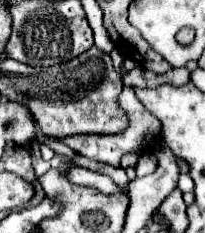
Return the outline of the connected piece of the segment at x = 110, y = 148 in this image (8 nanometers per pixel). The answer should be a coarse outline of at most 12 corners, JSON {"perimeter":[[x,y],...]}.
{"perimeter":[[132,88],[118,106],[130,124],[114,136],[66,136],[74,152],[116,166],[124,154],[148,154],[162,124]]}

